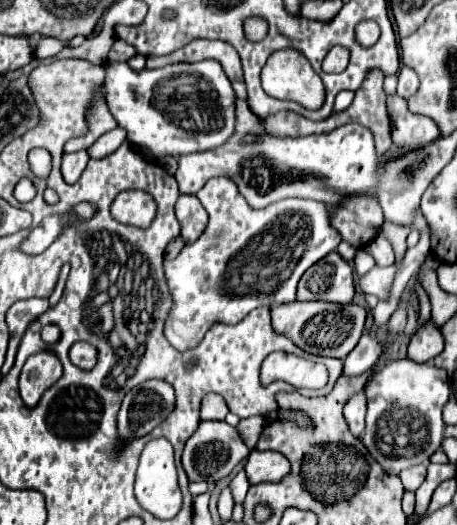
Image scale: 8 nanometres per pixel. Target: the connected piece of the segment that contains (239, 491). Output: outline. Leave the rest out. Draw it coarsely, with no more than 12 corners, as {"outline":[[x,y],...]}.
{"outline":[[243,471],[231,479],[229,487],[235,503],[241,503],[247,489],[247,481]]}

